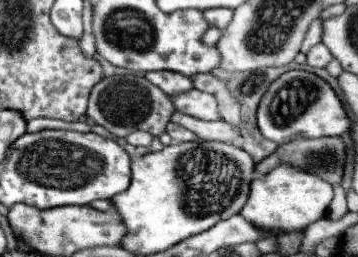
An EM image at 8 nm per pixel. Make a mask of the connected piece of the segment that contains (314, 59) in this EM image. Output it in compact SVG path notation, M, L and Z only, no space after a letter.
M317 44L307 52L307 64L309 66L317 66L317 68L325 68L329 62L333 60L329 48L325 44Z

